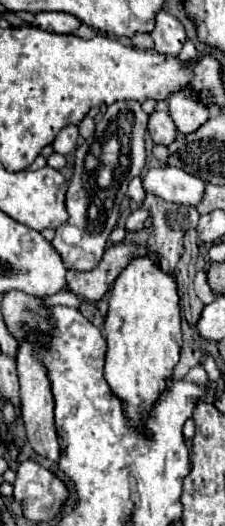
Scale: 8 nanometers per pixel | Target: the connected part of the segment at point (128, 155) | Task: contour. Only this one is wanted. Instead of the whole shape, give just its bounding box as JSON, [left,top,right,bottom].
[51,101,149,271]

